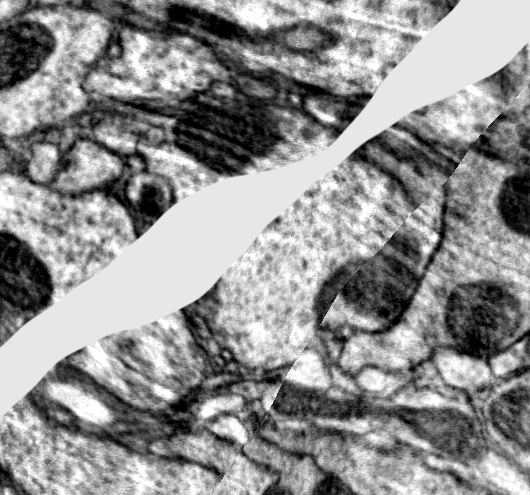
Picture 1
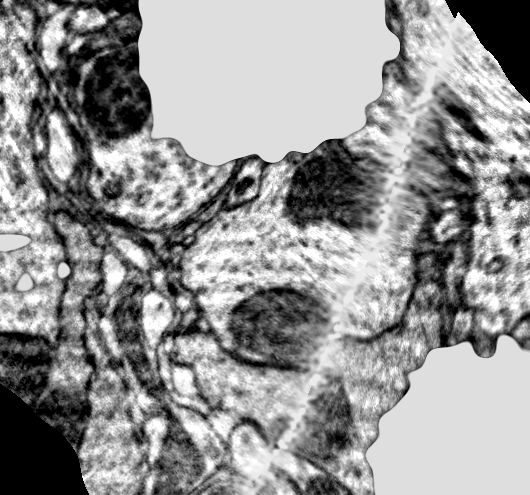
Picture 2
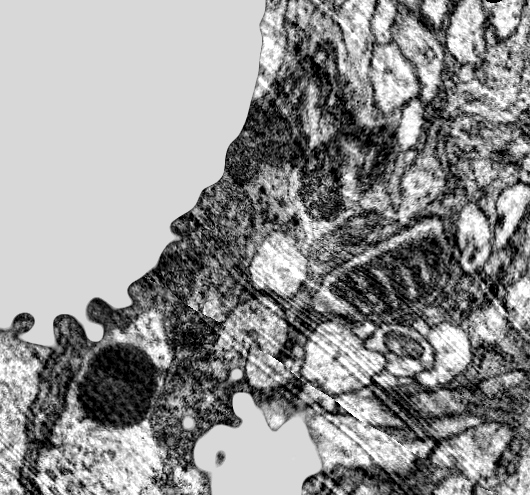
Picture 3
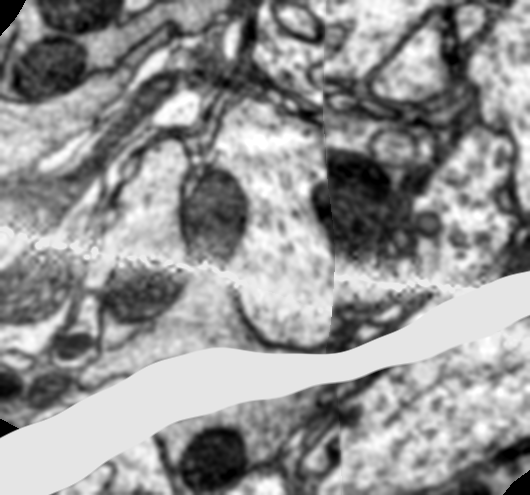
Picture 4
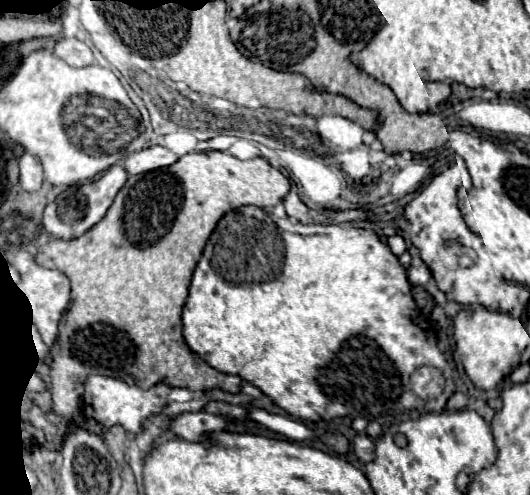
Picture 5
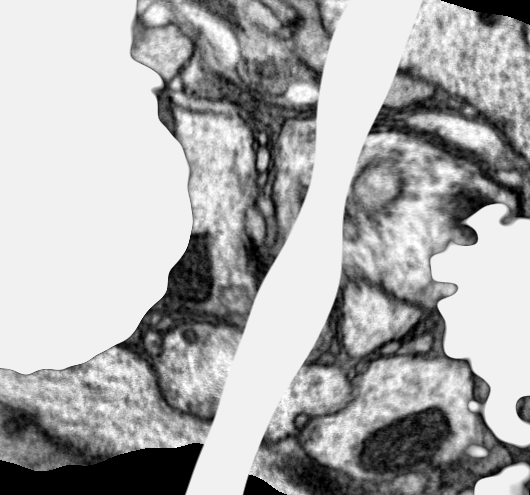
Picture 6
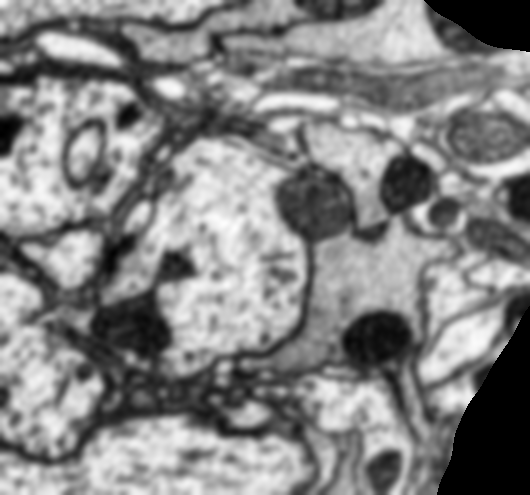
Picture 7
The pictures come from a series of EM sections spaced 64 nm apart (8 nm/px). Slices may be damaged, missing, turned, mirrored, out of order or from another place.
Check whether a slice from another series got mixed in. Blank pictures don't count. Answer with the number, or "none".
3

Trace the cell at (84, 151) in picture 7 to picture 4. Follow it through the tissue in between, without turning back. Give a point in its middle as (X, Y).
(296, 19)

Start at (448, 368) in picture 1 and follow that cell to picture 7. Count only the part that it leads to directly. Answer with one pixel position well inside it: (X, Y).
(433, 159)

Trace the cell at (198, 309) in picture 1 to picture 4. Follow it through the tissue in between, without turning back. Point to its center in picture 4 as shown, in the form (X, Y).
(340, 102)

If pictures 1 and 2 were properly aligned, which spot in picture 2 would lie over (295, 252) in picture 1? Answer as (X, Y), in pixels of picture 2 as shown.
(294, 253)

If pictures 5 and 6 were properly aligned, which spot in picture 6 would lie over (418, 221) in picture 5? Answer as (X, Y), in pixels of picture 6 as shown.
(287, 146)

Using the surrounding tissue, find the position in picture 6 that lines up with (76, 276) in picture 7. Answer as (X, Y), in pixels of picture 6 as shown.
(354, 336)

